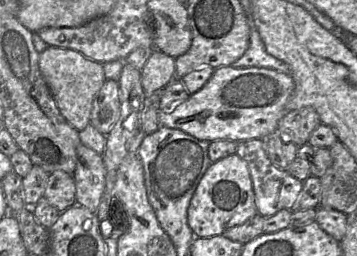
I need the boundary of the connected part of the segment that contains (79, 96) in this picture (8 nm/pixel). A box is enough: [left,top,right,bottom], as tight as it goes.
[39,46,106,131]

